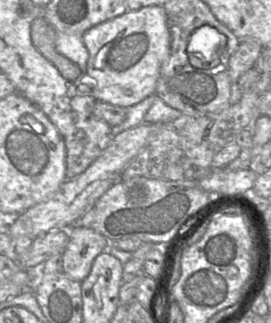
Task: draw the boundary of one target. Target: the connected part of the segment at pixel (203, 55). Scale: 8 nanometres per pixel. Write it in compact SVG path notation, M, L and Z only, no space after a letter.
M204 25L196 29L190 36L187 45L187 54L211 64L217 60L225 50L226 37L215 28Z

